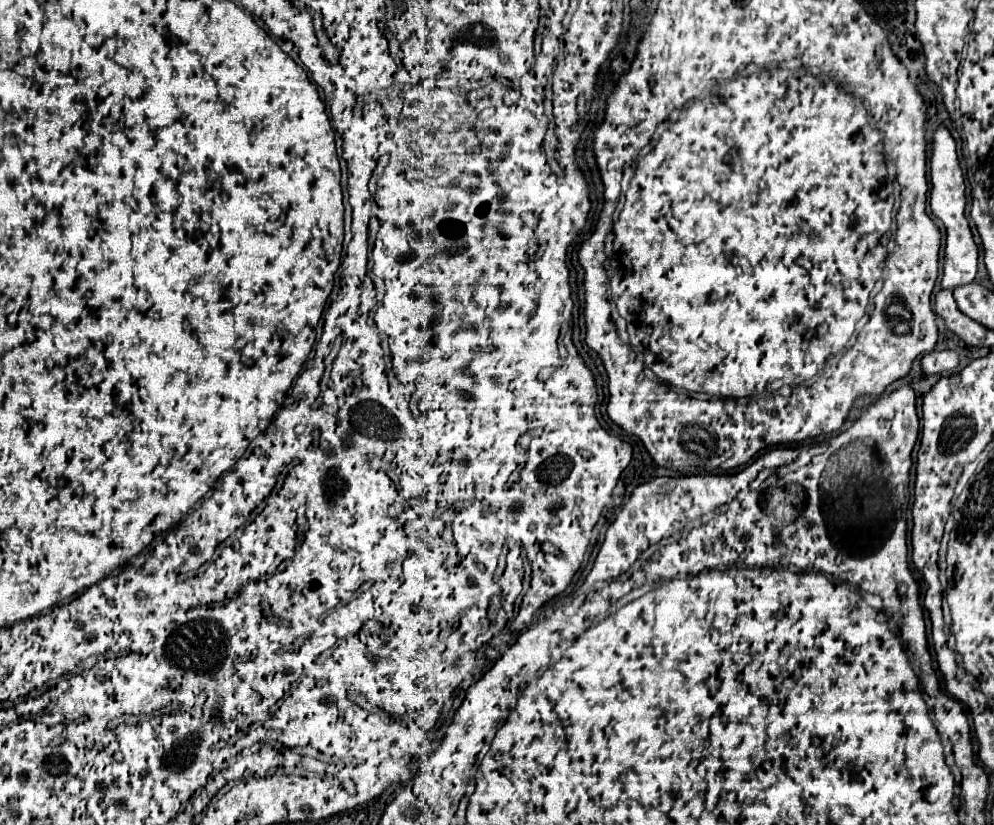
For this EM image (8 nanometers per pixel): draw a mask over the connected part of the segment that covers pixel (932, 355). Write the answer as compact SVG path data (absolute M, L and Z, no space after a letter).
M954 350L942 352L928 352L922 358L922 372L924 374L942 374L958 366L958 354Z

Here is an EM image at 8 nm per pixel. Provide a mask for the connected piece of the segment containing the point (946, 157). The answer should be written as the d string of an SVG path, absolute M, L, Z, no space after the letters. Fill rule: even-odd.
M938 126L932 136L932 156L930 156L930 208L932 214L938 216L946 226L946 256L944 256L944 274L942 274L942 288L956 288L962 284L970 284L976 278L976 262L978 262L978 248L974 236L970 232L968 220L964 216L964 176L962 168L956 158L956 142L950 136L946 126Z

